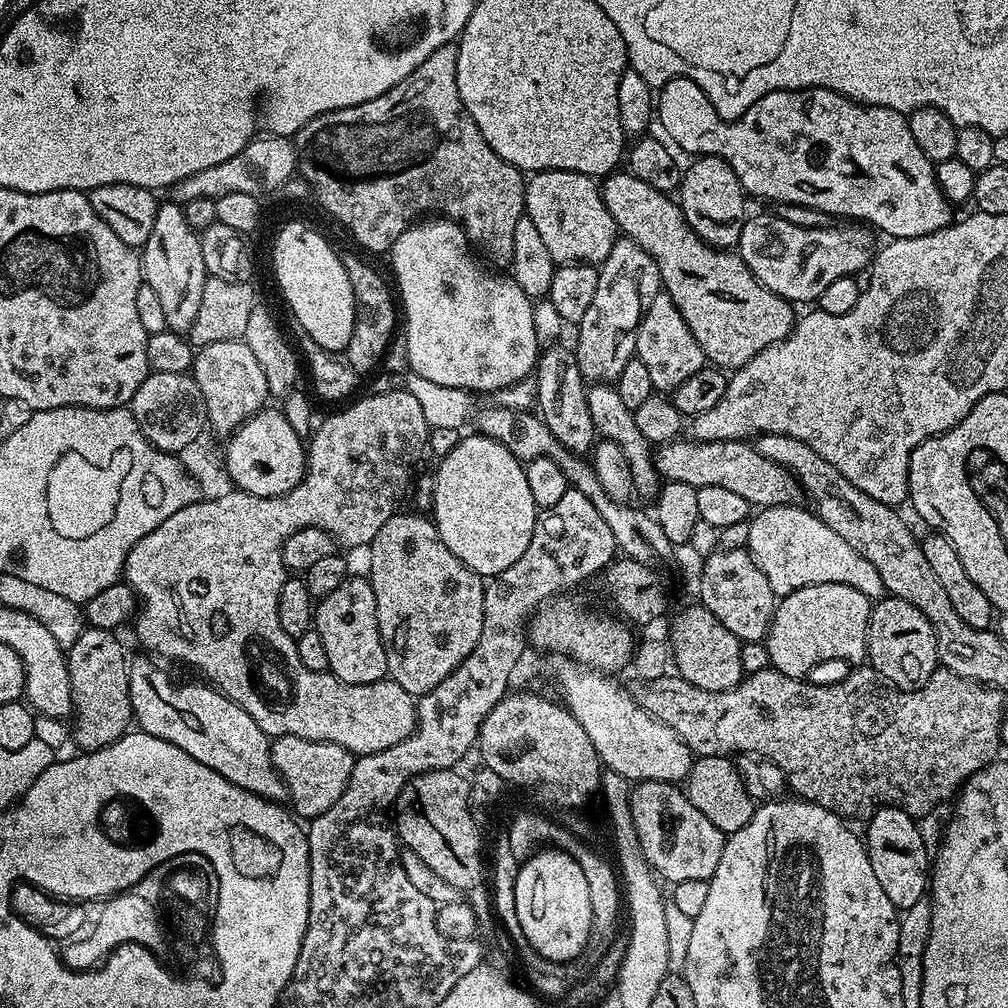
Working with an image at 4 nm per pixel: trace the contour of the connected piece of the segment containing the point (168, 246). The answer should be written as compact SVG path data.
M175 202L161 203L156 209L154 230L146 238L139 253L142 280L155 290L166 317L166 329L170 332L187 334L194 326L194 317L202 303L202 286L208 281L206 262L202 262L200 232L186 218L183 207Z

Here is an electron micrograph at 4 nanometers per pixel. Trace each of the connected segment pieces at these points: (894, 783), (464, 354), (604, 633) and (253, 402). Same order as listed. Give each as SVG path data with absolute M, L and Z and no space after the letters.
M769 666L757 672L747 673L738 686L721 692L695 688L693 684L686 682L677 674L666 678L643 681L639 685L641 688L635 689L634 695L638 703L651 716L666 722L666 726L670 726L670 730L674 730L674 734L678 734L681 742L697 757L728 756L729 754L739 754L741 752L757 752L762 758L770 758L770 762L774 762L774 766L778 766L783 770L787 787L791 791L793 788L796 791L793 793L797 797L815 804L821 804L826 810L830 810L834 814L845 817L852 822L856 822L859 816L867 818L876 809L885 806L900 808L903 812L909 812L913 818L928 816L943 800L949 799L948 801L951 801L957 795L958 789L963 785L964 781L969 780L975 772L979 772L981 768L993 763L1001 755L1000 723L1006 718L1006 712L1004 712L1006 696L1005 693L998 691L997 688L991 688L989 684L979 684L977 680L967 680L941 667L937 667L936 672L930 674L928 680L923 681L923 683L911 690L890 690L889 685L877 676L871 666L856 666L849 672L852 672L849 676L844 676L841 680L834 681L833 684L811 684L811 679L795 680Z
M424 218L419 222L413 222L392 244L390 249L391 256L392 272L396 275L397 285L395 284L395 287L398 289L399 303L402 305L402 320L403 323L404 320L408 323L405 328L403 325L402 335L408 340L408 367L413 373L422 375L422 377L436 382L440 386L465 389L472 394L478 394L478 392L496 394L502 388L510 387L512 384L529 379L538 359L538 341L535 336L534 314L532 313L533 297L527 296L522 290L522 286L518 286L511 275L501 274L499 271L485 266L479 259L476 259L477 261L472 260L474 249L469 244L463 228L460 228L447 218Z
M561 594L541 604L532 613L532 619L526 625L527 643L531 647L533 644L536 648L549 648L553 657L567 656L569 660L574 660L585 668L593 668L595 672L616 674L619 673L619 668L627 669L637 646L637 641L632 640L633 629L623 619L595 612L594 609L579 604L570 595Z
M243 340L210 342L210 346L199 349L195 353L190 375L196 380L205 399L207 423L216 432L235 432L248 417L269 403L266 374L262 374L262 366L258 366L250 346L246 346Z

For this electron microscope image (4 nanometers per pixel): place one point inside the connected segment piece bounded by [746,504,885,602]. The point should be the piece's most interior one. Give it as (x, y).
(794, 548)

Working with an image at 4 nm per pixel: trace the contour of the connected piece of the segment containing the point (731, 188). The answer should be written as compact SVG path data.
M697 156L692 165L683 169L678 189L678 203L688 225L706 243L721 250L732 250L739 245L740 231L746 219L746 193L734 170L721 156Z

